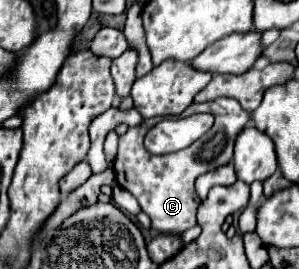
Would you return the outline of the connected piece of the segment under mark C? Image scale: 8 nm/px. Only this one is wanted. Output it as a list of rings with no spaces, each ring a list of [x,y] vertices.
[[[215,98],[211,102],[203,104],[191,104],[187,110],[181,112],[181,116],[191,116],[197,112],[209,112],[215,116],[215,124],[209,132],[203,134],[197,142],[193,142],[189,148],[179,150],[175,154],[165,154],[165,156],[151,156],[147,154],[143,146],[143,136],[157,124],[161,122],[159,118],[149,118],[143,120],[139,126],[129,128],[123,136],[119,136],[119,152],[113,164],[115,180],[121,188],[129,190],[141,210],[151,218],[151,228],[161,232],[161,234],[183,234],[187,228],[195,226],[195,212],[201,204],[197,192],[195,192],[195,180],[209,172],[213,164],[227,164],[233,158],[233,146],[239,130],[243,130],[249,122],[249,112],[245,112],[237,100],[233,98]]]

